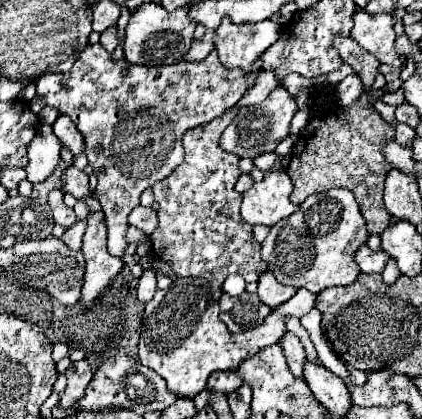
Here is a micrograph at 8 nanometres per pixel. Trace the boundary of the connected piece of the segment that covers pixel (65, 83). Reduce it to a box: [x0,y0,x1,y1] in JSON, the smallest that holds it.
[37,44,247,256]

